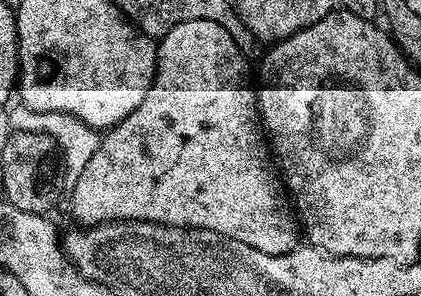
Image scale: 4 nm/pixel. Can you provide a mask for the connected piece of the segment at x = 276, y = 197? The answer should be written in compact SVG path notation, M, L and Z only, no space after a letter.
M181 21L181 25L173 25L169 33L165 33L157 43L155 53L155 75L151 78L149 93L145 93L145 101L129 113L116 127L110 128L100 138L97 153L89 159L89 165L75 176L75 188L70 188L71 215L84 228L95 227L98 223L113 221L149 221L170 227L192 227L193 229L209 229L213 233L221 233L225 237L233 237L233 241L242 241L245 245L253 245L253 249L261 249L261 253L270 255L287 255L301 243L301 224L293 210L289 192L277 174L273 162L273 152L265 138L259 101L256 88L253 86L253 75L247 72L248 56L239 48L237 41L217 21Z

